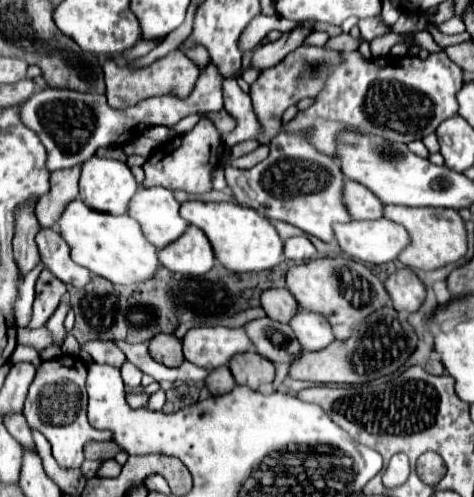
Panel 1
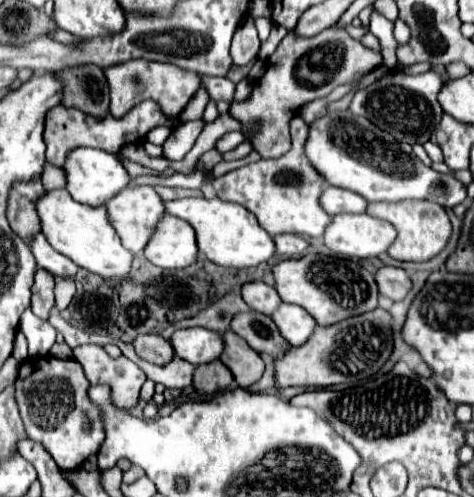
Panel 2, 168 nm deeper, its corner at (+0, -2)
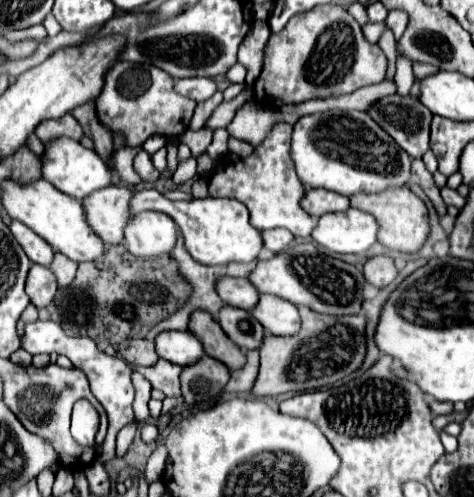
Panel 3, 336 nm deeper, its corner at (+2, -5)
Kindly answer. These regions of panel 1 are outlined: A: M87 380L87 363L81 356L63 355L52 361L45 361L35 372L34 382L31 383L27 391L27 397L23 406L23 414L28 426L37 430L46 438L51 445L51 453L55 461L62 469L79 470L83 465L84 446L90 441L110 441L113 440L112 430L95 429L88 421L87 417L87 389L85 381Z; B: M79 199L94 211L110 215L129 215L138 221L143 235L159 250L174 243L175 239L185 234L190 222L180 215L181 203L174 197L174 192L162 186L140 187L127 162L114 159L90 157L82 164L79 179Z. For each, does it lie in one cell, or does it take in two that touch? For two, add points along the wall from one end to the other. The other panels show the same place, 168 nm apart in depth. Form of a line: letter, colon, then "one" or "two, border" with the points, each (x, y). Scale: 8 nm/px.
A: one
B: two, border (139, 186), (126, 206), (127, 213)

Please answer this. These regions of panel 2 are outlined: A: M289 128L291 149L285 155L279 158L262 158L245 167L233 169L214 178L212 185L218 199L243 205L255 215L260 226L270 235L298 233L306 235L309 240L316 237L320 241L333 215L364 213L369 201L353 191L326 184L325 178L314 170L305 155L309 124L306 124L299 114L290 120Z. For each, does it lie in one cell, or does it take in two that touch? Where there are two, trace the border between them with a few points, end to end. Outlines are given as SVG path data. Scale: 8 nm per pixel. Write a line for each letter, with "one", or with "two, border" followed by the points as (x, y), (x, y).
A: two, border (326, 184), (321, 190), (319, 201), (320, 205), (331, 216)

